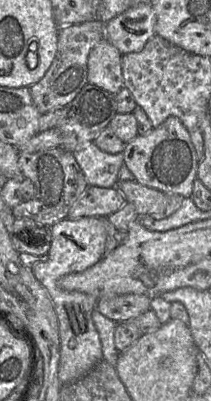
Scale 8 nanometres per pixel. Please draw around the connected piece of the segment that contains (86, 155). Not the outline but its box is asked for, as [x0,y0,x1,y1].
[73,142,124,187]

